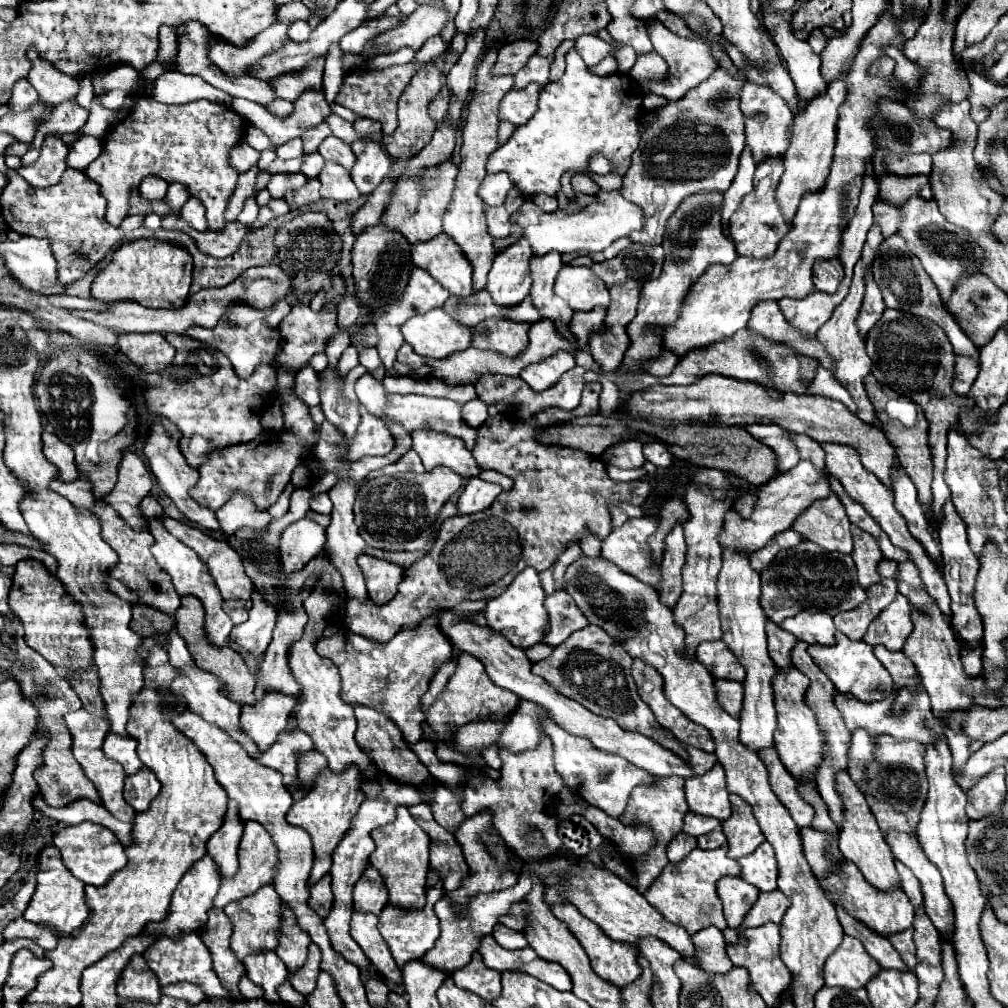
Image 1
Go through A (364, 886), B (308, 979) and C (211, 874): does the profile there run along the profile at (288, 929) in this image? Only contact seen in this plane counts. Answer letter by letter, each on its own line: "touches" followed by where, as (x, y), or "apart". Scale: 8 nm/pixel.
A: apart
B: touches (304, 959)
C: apart

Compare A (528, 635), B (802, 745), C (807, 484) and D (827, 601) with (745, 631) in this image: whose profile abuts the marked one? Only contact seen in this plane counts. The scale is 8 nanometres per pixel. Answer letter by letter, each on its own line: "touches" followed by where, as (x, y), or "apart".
A: apart
B: touches (774, 707)
C: touches (737, 550)
D: touches (760, 597)

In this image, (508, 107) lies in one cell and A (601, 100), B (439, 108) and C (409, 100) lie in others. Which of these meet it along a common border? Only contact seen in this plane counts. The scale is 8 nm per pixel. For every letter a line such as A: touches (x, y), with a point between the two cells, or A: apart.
A: touches (535, 110)
B: apart
C: apart

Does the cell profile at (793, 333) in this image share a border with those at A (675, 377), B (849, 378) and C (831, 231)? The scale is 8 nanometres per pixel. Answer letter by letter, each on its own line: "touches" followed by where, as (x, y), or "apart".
A: touches (772, 340)
B: touches (826, 352)
C: touches (755, 305)

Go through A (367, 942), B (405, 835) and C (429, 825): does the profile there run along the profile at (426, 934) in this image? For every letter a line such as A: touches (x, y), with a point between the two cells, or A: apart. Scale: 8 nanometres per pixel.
A: touches (387, 944)
B: touches (406, 908)
C: touches (443, 885)

